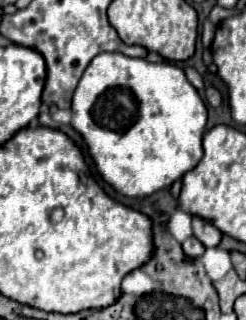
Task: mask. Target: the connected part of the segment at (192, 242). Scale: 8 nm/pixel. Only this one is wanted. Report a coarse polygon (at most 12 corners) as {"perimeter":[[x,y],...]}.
{"perimeter":[[189,236],[181,246],[187,256],[201,256],[203,246],[195,236]]}

